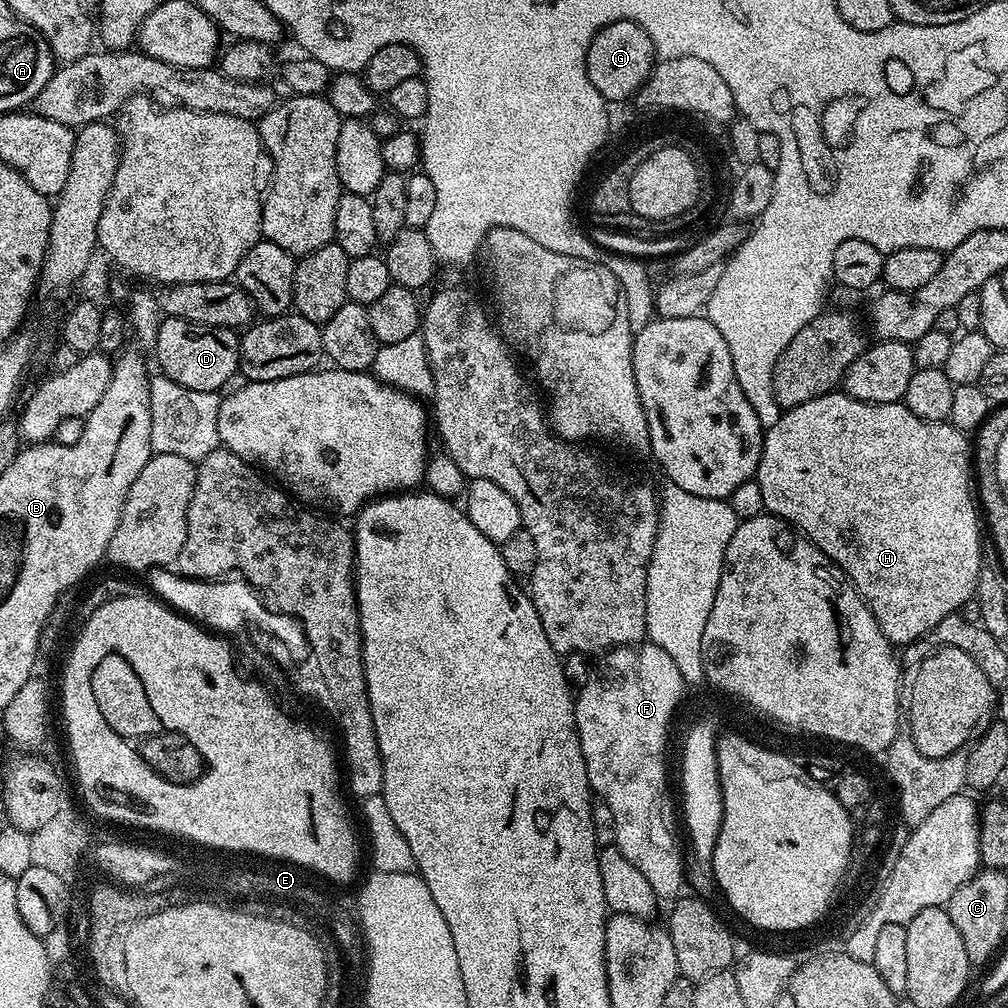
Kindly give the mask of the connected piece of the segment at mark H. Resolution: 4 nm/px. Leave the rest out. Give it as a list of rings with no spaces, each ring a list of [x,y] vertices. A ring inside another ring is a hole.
[[[843,390],[834,392],[827,392],[825,396],[818,398],[810,398],[810,402],[802,402],[798,406],[781,411],[778,422],[767,425],[764,434],[764,445],[762,446],[762,454],[760,461],[756,467],[756,474],[754,477],[754,484],[760,487],[760,500],[765,504],[767,511],[771,515],[780,517],[781,520],[792,525],[793,528],[799,530],[807,539],[811,540],[820,551],[831,558],[833,564],[840,568],[844,575],[848,577],[848,581],[854,585],[856,591],[860,593],[861,598],[868,604],[868,608],[874,614],[874,618],[878,622],[878,626],[882,630],[882,634],[888,639],[893,646],[900,646],[900,644],[912,644],[919,636],[924,636],[931,633],[938,626],[938,622],[942,622],[942,618],[946,618],[952,612],[960,612],[963,609],[963,604],[973,599],[976,595],[976,583],[980,577],[980,569],[982,561],[980,561],[980,532],[982,536],[982,520],[978,515],[978,504],[974,499],[974,461],[970,455],[970,440],[965,433],[953,428],[951,423],[941,422],[939,424],[928,424],[922,418],[918,418],[914,414],[910,414],[910,410],[902,403],[894,404],[871,404],[870,402],[862,402],[855,400],[853,396],[849,396]]]

